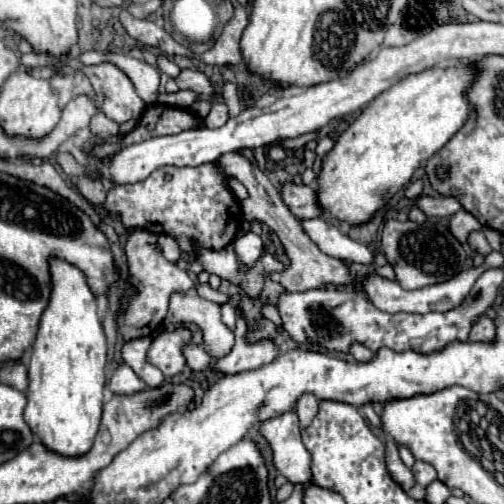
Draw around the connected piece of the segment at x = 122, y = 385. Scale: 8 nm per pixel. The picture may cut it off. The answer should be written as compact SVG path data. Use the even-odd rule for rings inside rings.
M118 365L116 371L112 373L112 379L108 383L108 389L116 395L128 395L128 393L138 393L146 387L146 383L126 365Z

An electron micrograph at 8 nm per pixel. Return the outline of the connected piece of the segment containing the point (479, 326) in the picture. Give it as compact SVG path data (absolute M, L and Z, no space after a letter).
M480 317L478 323L474 323L472 333L470 333L470 341L482 341L482 343L492 343L496 337L496 327L494 321L488 317Z

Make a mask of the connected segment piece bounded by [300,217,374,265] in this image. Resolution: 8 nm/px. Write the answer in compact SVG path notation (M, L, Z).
M312 217L300 219L302 231L330 257L342 261L356 261L356 263L372 263L372 253L366 245L352 241L350 237L342 235L340 229L326 217Z

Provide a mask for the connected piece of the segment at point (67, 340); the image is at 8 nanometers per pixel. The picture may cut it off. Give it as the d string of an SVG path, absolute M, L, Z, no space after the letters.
M50 257L52 293L48 307L40 317L32 357L28 365L28 405L24 421L48 445L60 453L86 453L92 447L102 417L107 342L98 319L96 297L90 291L84 273L68 261Z

